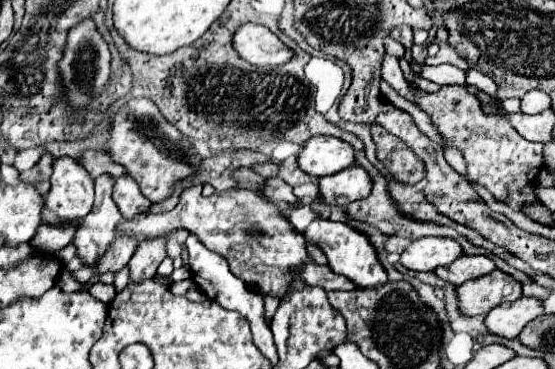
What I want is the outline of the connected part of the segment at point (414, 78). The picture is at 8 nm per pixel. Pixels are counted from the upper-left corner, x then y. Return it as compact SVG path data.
M404 57L399 59L400 67L409 82L414 83L418 88L422 89L423 91L433 93L440 89L440 86L436 83L433 83L421 76L414 74L411 69L409 63L405 60Z

